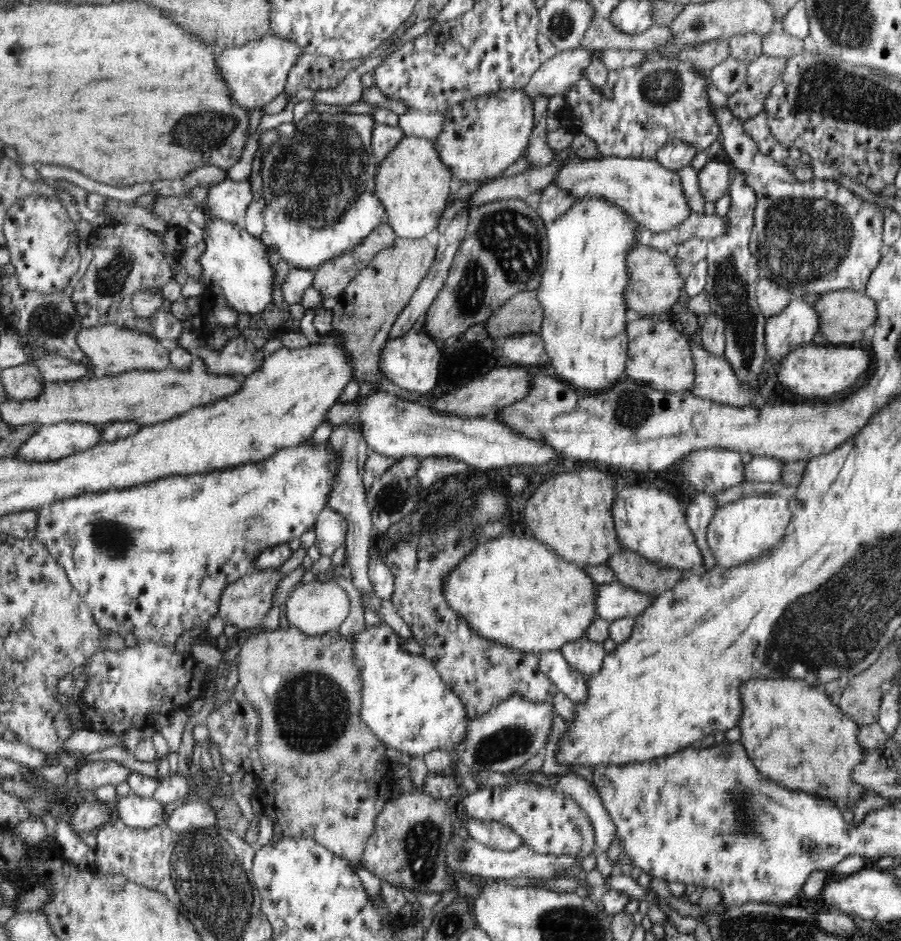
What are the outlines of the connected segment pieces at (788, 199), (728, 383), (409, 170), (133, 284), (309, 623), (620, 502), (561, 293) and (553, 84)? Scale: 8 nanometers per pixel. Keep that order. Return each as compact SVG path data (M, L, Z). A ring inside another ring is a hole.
M710 104L710 112L719 127L720 143L730 158L734 173L744 174L746 183L756 193L754 226L750 233L750 244L758 248L753 256L760 262L761 276L773 280L793 297L801 298L808 292L819 295L842 289L860 291L867 286L871 273L877 268L885 250L883 246L883 224L885 216L876 205L866 201L832 178L812 178L800 182L794 173L774 159L758 151L756 143L743 128L729 108L717 108Z
M690 340L689 344L695 366L690 394L740 408L760 407L764 396L758 396L758 388L742 387L738 383L738 375L734 375L724 355L711 355L697 340ZM756 398L758 404L754 403Z
M405 137L377 166L374 195L380 199L396 238L423 239L439 225L450 198L450 167L438 158L438 149L428 139Z
M108 221L94 227L86 240L92 246L93 258L70 298L83 328L113 324L131 331L138 330L140 317L131 306L132 294L142 288L162 288L172 278L170 266L158 250L160 236L142 225Z
M315 579L308 583L297 584L292 588L285 606L290 626L310 636L322 635L330 631L335 633L350 612L348 595L334 580L322 582Z
M643 486L622 487L613 504L613 523L617 533L617 541L621 549L642 555L659 567L670 568L685 573L693 566L703 564L701 550L698 549L693 533L689 530L684 510L680 502L674 496L657 490L656 488L644 488Z
M586 198L578 200L573 204L564 214L560 215L555 221L546 226L546 234L548 239L547 249L547 266L545 268L542 280L537 288L537 299L543 308L543 320L540 328L540 336L542 337L550 364L554 366L556 378L560 381L568 382L570 386L576 391L583 391L584 394L602 394L602 392L613 387L620 380L625 377L626 361L628 358L628 338L626 334L626 301L622 298L627 284L627 262L626 252L630 252L632 248L636 248L638 241L636 241L636 230L640 229L634 219L626 212L622 211L620 207L614 206L612 203L604 201L604 199Z
M576 48L575 50L558 51L554 58L542 63L526 84L524 91L528 97L537 99L540 95L551 98L555 94L564 92L575 81L580 80L586 68L593 62L595 52Z

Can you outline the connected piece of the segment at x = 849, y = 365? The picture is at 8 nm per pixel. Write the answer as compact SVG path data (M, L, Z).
M810 344L788 353L779 360L777 367L777 380L786 390L798 396L832 396L844 392L862 378L872 372L870 356L860 348L844 348L844 346L830 346Z

